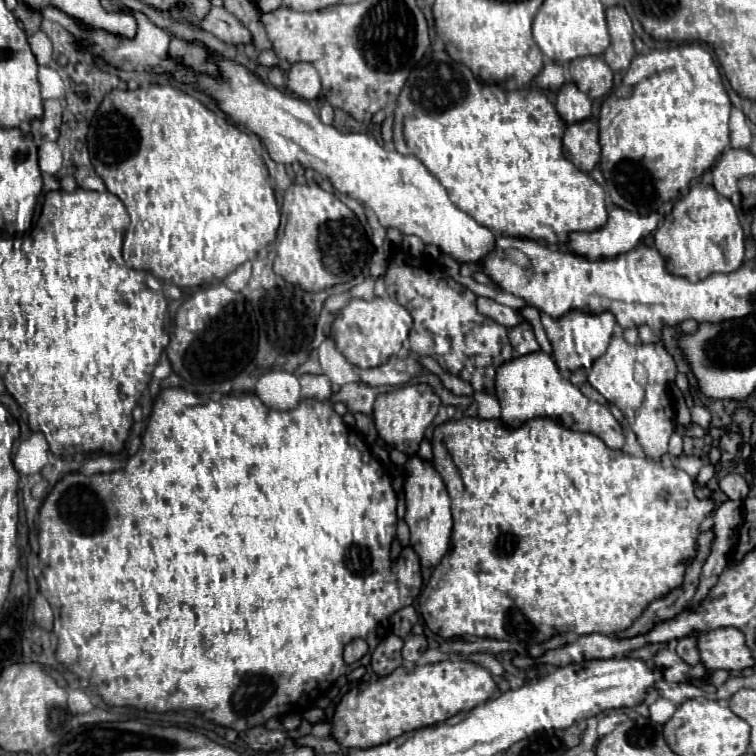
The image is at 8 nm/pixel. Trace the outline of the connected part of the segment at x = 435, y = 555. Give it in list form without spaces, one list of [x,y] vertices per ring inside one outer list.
[[[417,456],[409,458],[405,464],[407,478],[405,478],[405,500],[407,500],[407,514],[405,522],[410,530],[410,544],[417,552],[423,568],[433,568],[441,562],[451,546],[451,530],[453,520],[449,512],[449,496],[443,488],[441,476],[435,472],[431,462],[425,462]]]

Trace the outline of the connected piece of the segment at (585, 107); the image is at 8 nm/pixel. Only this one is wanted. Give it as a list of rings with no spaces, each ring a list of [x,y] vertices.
[[[565,84],[559,90],[555,106],[557,106],[559,116],[563,116],[563,120],[567,124],[583,122],[591,116],[591,98],[583,92],[579,92],[579,88],[575,88],[575,84]]]

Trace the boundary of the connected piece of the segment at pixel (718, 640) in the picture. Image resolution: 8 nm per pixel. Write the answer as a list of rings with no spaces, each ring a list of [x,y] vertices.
[[[717,628],[697,638],[697,650],[707,676],[715,670],[741,672],[755,664],[743,634],[737,628]]]

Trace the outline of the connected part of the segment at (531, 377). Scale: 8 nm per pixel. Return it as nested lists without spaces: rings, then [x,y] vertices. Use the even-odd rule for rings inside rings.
[[[541,350],[521,358],[513,358],[507,364],[503,364],[495,378],[495,394],[501,404],[501,420],[511,428],[519,428],[519,424],[535,416],[543,416],[563,424],[565,428],[577,432],[591,432],[599,436],[611,450],[625,448],[625,434],[621,422],[611,414],[611,410],[583,396],[577,386],[573,386],[567,378],[559,374],[559,368],[553,362],[553,358]]]

